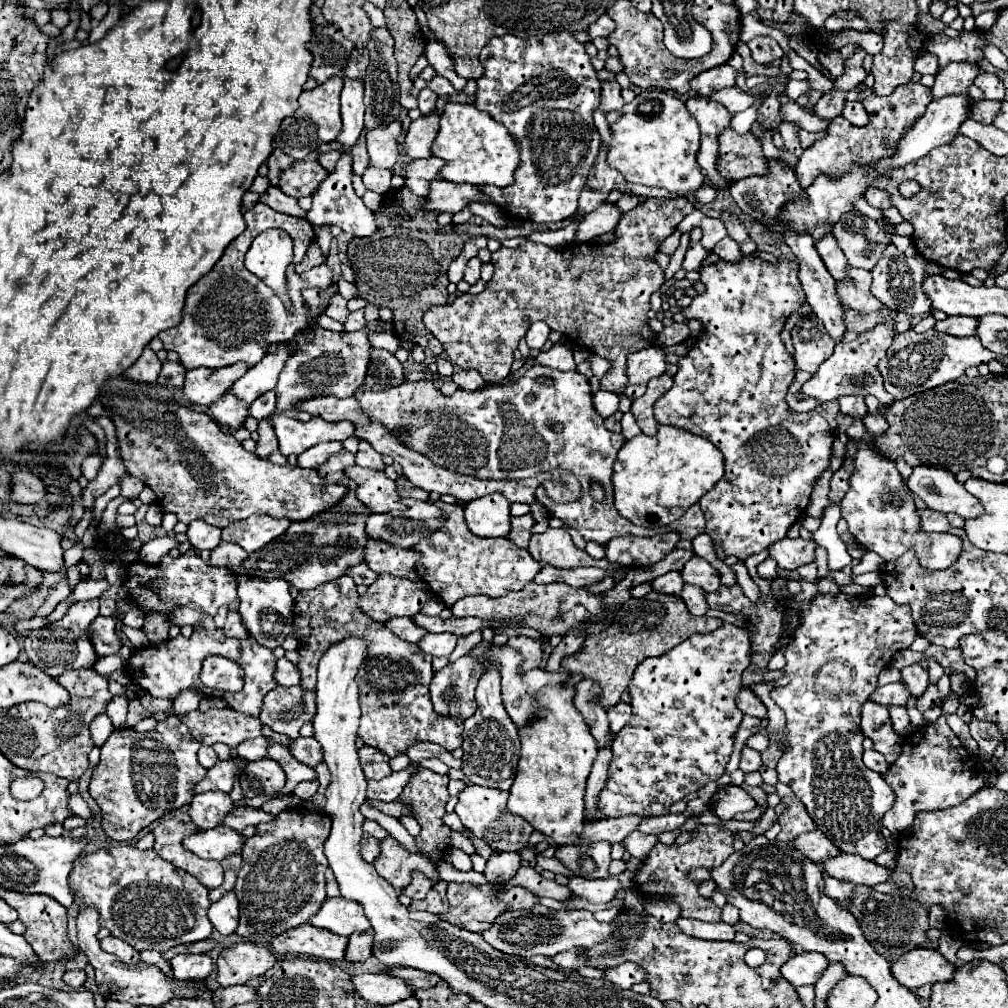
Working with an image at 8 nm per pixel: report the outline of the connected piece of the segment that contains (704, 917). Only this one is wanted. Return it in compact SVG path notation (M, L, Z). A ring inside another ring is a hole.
M700 825L696 829L696 837L690 843L684 845L664 845L656 843L648 857L642 861L640 869L634 873L634 889L638 891L640 897L650 897L658 901L674 901L680 905L680 917L690 917L690 919L700 919L700 921L710 921L716 923L720 921L722 909L714 905L712 899L706 899L700 895L698 887L700 883L692 879L690 871L696 867L718 867L732 855L732 833L716 827L716 825Z

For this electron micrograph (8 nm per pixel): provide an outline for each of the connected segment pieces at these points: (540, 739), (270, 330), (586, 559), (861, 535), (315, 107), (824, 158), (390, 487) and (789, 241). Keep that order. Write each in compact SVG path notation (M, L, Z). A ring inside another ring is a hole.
M570 685L544 687L538 693L538 701L548 711L518 729L522 751L508 797L508 811L526 819L536 831L554 839L556 845L576 843L582 833L586 779L598 755L596 739L572 703L574 693L576 689Z
M256 203L252 209L248 209L244 213L244 219L246 219L246 231L226 247L216 267L210 269L196 285L188 289L182 321L176 327L166 329L158 335L166 351L176 351L180 355L180 363L186 369L196 369L196 367L220 369L234 365L238 361L250 367L256 365L266 355L270 343L286 343L308 325L306 303L302 303L302 289L318 287L322 291L330 287L330 283L334 283L332 269L328 265L314 267L304 275L298 275L294 271L296 265L302 261L308 245L314 241L314 227L308 223L308 219L278 213L264 203ZM272 227L284 229L294 239L294 257L286 270L294 313L286 311L280 297L264 281L260 281L254 273L250 273L244 267L244 255L252 245L254 237Z
M548 527L540 535L532 535L528 545L530 555L542 563L550 563L560 569L574 569L580 565L594 565L596 559L592 559L584 549L578 549L572 543L572 537L568 531Z
M868 413L864 419L866 429L870 431L868 437L862 439L858 453L856 453L856 471L850 479L850 489L842 499L842 517L848 521L850 533L856 541L866 547L868 551L878 553L884 561L894 561L908 549L914 549L920 563L928 565L930 569L946 569L954 563L960 553L960 539L950 533L922 533L920 521L916 513L916 505L908 495L908 487L902 481L896 465L890 459L884 459L872 449L872 441L876 435L886 431L886 421L876 413Z
M330 77L326 83L316 85L312 91L302 91L300 95L300 107L292 117L286 117L280 125L280 133L274 137L274 147L282 149L286 155L290 155L296 161L302 161L304 157L312 155L312 151L318 147L318 143L330 143L338 137L338 131L342 127L340 121L340 91L342 91L342 79Z
M910 81L910 83L896 87L890 95L884 95L884 97L878 97L872 93L862 103L870 115L870 123L866 127L854 127L850 121L838 115L828 125L826 137L822 137L820 141L810 145L802 153L800 161L794 167L794 173L798 175L798 183L802 189L806 189L814 181L814 175L820 175L820 173L842 175L856 161L870 163L880 157L890 157L896 149L896 141L900 139L900 135L914 123L914 119L918 119L926 111L930 103L930 89L924 87L922 83Z
M354 465L346 469L346 475L358 483L356 497L372 513L388 513L402 507L396 483L388 479L384 471L370 471Z
M786 231L784 233L784 239L786 239L786 245L792 249L792 253L798 257L798 265L800 265L800 283L802 283L802 289L806 293L806 301L810 303L812 311L816 313L818 319L824 321L824 327L826 331L830 333L830 337L840 343L842 341L842 335L846 331L844 327L844 311L842 311L842 305L836 297L836 281L834 277L826 271L820 255L816 253L816 247L814 247L814 239L810 235L804 235L804 233L794 233L794 231Z

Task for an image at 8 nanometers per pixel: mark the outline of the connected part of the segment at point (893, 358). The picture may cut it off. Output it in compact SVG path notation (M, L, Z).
M928 329L924 333L906 331L894 337L888 355L880 361L878 369L884 377L884 389L892 393L894 399L906 399L914 393L944 385L964 375L964 371L972 365L988 364L996 359L996 354L986 349L978 337L950 337L946 333Z

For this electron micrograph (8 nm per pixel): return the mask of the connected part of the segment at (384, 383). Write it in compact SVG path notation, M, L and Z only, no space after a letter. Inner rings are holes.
M374 349L362 389L380 391L380 389L390 389L390 387L402 385L402 383L404 383L404 367L394 357L394 353L388 353L384 349Z

